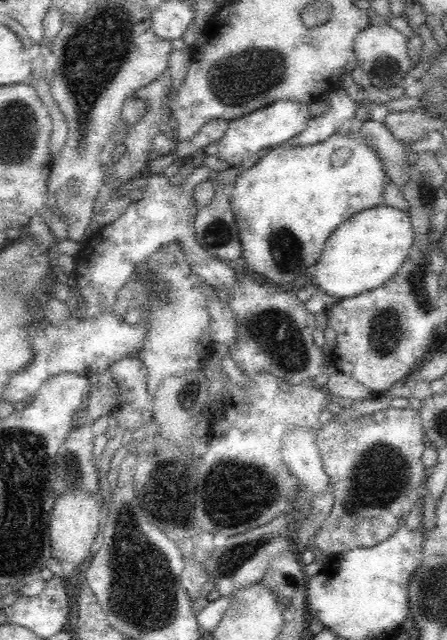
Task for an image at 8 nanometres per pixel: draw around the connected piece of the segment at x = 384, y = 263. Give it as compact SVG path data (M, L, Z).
M377 205L348 218L327 239L316 262L317 273L310 280L329 301L353 298L384 285L402 267L414 232L409 211Z

